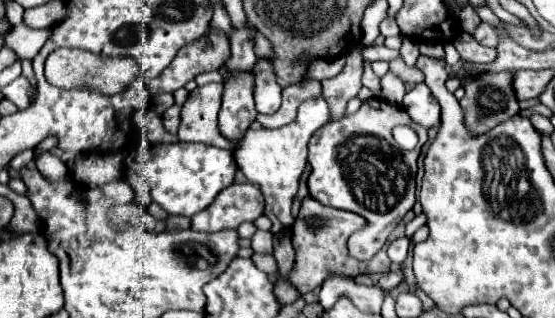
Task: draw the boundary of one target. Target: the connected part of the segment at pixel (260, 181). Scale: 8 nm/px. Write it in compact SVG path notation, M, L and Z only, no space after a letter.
M323 97L307 99L299 105L299 113L295 121L279 129L259 129L259 131L249 129L245 131L245 135L241 137L241 143L233 151L235 163L239 165L243 175L251 183L257 183L261 193L265 195L265 201L267 201L265 215L273 223L271 227L273 235L287 231L295 221L291 215L291 205L299 189L299 179L307 167L307 143L311 135L329 121L331 121L331 111Z

